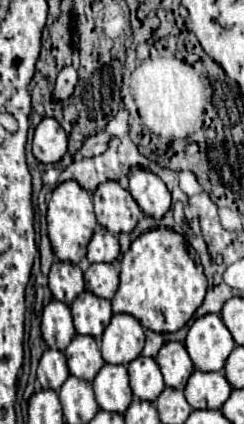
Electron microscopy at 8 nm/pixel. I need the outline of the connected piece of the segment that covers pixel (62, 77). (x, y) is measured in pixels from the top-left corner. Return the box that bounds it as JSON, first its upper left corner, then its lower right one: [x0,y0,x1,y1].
[54,66,78,100]

